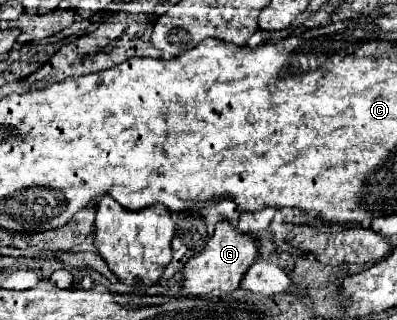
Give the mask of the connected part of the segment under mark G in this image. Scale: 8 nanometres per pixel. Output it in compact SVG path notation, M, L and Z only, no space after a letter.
M221 223L215 229L213 239L209 239L207 249L201 251L201 255L195 255L185 263L181 269L183 275L183 285L181 285L181 297L189 299L205 299L207 295L217 295L217 293L233 293L251 263L257 259L257 241L251 235L239 233L239 229L231 227L229 223Z

